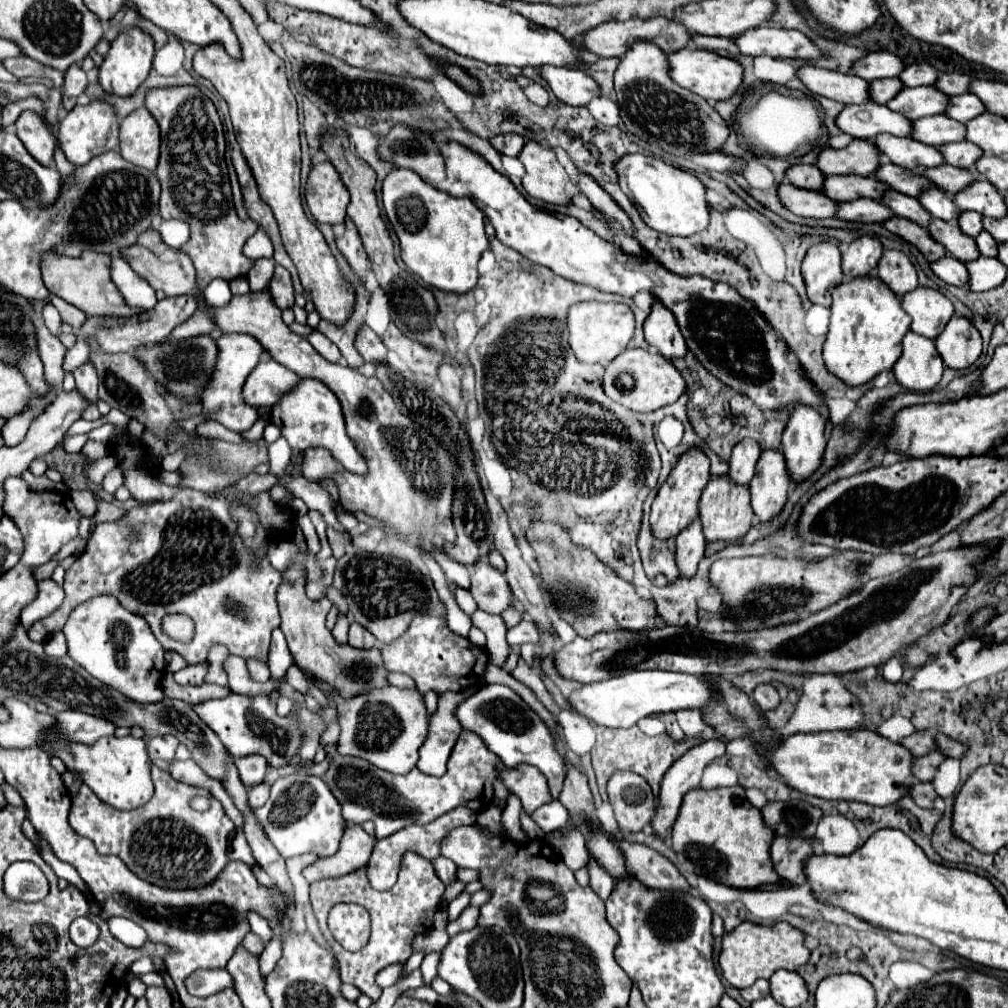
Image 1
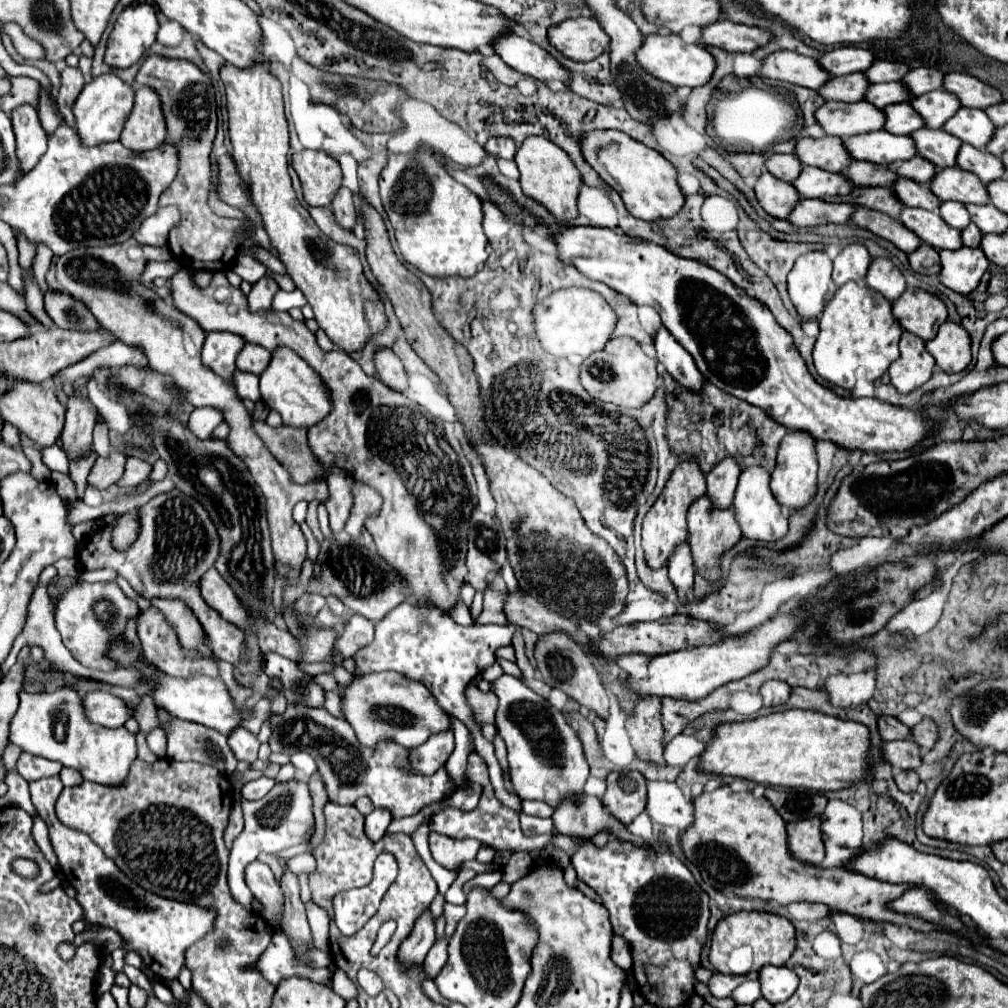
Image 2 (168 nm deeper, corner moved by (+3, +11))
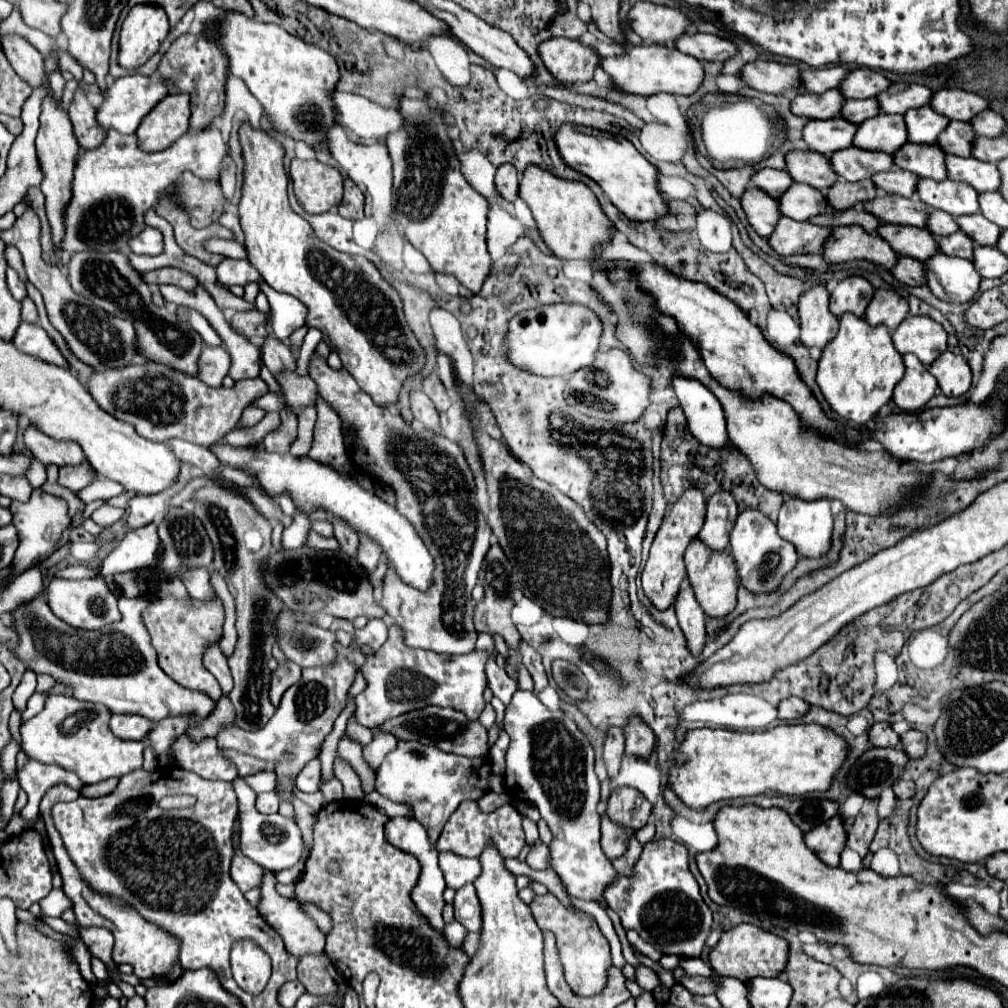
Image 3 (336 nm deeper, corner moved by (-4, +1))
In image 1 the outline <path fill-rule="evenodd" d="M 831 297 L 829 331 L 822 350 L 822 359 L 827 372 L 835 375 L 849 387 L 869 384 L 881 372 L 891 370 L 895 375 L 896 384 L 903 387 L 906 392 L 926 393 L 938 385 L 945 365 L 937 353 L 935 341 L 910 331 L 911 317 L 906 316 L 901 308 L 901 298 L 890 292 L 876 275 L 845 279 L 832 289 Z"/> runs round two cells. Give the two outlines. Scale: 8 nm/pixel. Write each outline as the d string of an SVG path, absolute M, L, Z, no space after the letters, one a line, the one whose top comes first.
M876 275L845 279L832 289L831 297L829 331L822 350L826 371L835 375L845 385L855 387L869 384L881 372L893 370L902 355L902 342L911 325L911 317L906 316L901 308L901 298L890 292Z
M909 330L902 342L902 355L892 371L896 384L906 392L926 393L941 381L945 365L934 340Z

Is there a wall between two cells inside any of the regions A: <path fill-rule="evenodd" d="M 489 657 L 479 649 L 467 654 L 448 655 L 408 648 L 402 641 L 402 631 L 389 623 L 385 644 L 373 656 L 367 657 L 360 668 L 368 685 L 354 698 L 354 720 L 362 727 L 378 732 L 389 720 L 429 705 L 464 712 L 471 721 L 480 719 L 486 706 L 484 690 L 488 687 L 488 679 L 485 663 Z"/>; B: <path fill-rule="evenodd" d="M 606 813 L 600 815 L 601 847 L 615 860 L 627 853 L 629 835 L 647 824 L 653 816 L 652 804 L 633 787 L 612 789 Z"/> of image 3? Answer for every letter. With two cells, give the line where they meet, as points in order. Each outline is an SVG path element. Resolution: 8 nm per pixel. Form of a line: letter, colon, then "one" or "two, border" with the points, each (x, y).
A: one
B: two, border (606, 813), (615, 822), (632, 828), (635, 831)

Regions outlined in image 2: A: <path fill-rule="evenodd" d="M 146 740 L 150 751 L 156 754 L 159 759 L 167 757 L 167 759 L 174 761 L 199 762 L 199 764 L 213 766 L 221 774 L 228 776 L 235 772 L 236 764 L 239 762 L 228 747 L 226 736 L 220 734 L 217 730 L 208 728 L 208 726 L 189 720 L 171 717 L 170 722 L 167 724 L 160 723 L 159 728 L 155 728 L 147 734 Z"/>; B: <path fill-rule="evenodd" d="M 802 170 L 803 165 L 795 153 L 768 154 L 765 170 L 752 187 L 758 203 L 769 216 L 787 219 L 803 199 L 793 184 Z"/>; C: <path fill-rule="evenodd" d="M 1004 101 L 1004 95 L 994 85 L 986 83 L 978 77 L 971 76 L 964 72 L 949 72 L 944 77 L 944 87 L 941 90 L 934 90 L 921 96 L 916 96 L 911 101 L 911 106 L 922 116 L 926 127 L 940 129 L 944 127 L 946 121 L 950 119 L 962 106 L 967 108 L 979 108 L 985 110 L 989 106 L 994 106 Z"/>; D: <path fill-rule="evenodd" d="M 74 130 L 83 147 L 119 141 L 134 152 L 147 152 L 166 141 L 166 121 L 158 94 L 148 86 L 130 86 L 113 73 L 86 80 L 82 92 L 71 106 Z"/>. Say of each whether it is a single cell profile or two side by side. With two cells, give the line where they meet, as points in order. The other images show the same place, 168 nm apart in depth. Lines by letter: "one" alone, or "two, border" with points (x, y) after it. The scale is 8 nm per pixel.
A: two, border (160, 727), (166, 731), (168, 746), (164, 752), (165, 756)
B: two, border (765, 168), (769, 173), (783, 181), (792, 183)
C: two, border (943, 88), (955, 93), (962, 105)
D: two, border (135, 86), (133, 102), (119, 133), (119, 140)

